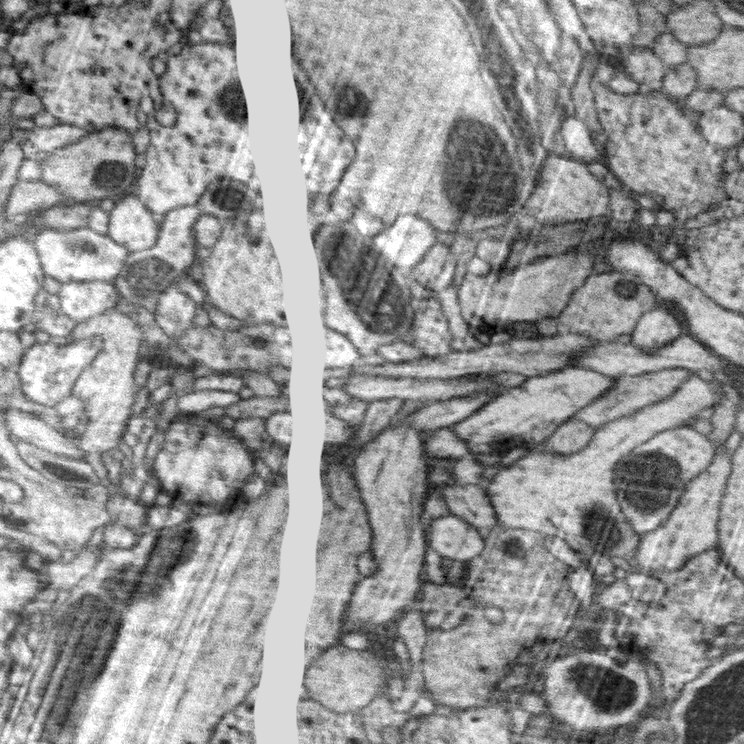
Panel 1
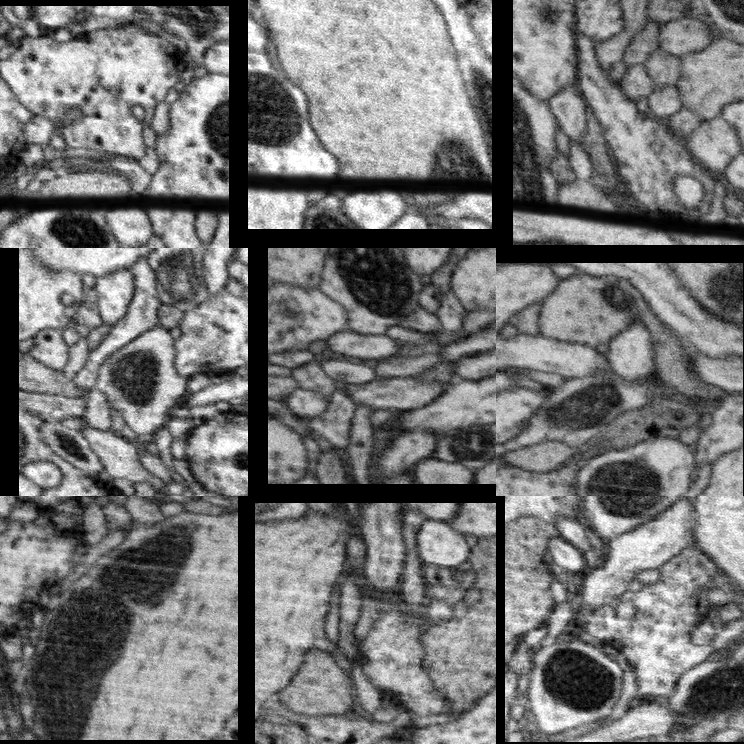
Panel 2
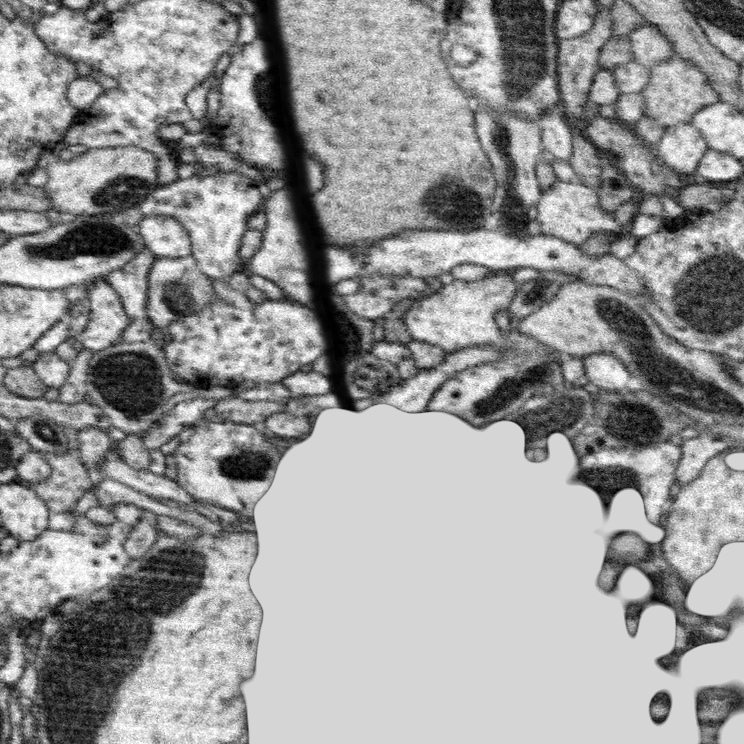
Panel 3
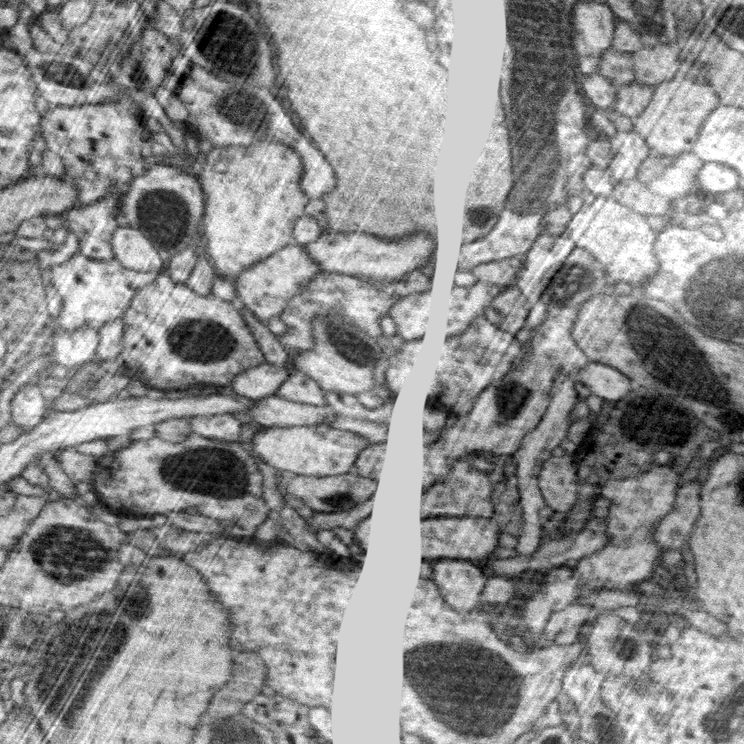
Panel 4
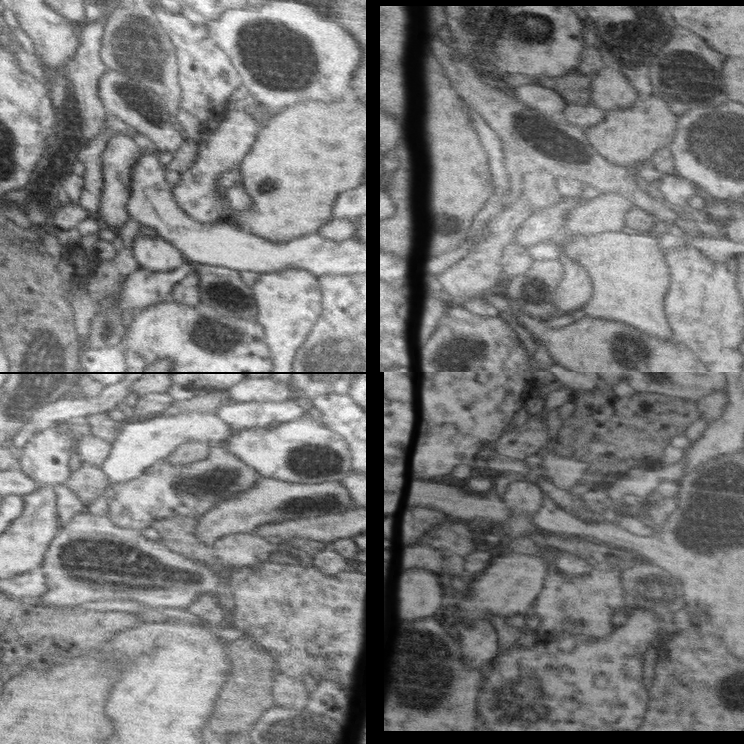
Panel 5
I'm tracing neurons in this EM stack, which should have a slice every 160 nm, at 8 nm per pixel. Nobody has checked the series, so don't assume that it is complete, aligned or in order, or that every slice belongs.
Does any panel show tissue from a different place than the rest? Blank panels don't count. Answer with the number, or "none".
none

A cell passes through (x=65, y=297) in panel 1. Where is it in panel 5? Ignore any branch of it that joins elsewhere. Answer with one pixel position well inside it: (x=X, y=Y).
(x=109, y=365)

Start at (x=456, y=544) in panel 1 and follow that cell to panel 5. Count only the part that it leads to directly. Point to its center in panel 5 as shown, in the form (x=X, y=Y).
(x=412, y=595)

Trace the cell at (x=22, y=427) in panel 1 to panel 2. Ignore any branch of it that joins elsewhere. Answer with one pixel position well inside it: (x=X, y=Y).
(x=119, y=459)

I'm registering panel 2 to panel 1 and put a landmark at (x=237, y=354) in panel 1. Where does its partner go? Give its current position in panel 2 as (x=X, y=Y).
(x=273, y=326)

